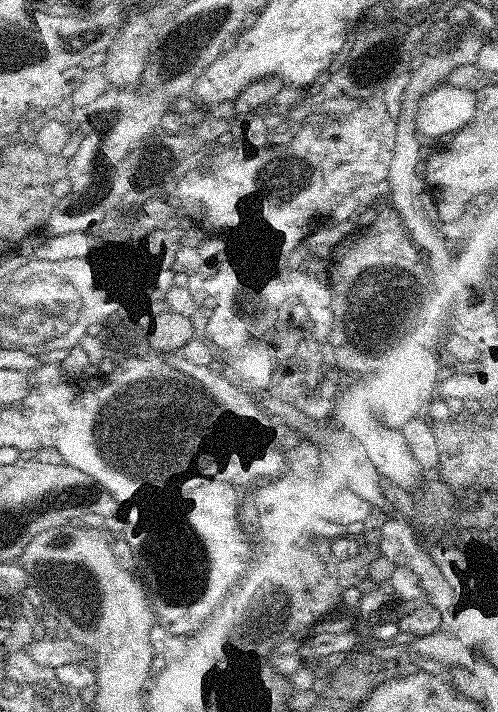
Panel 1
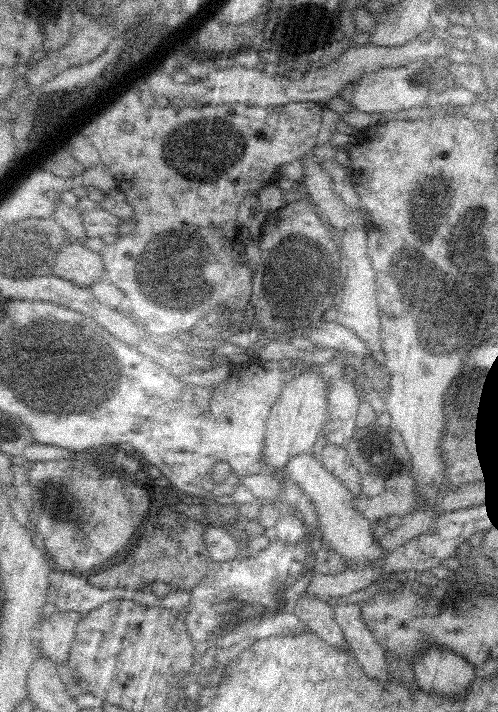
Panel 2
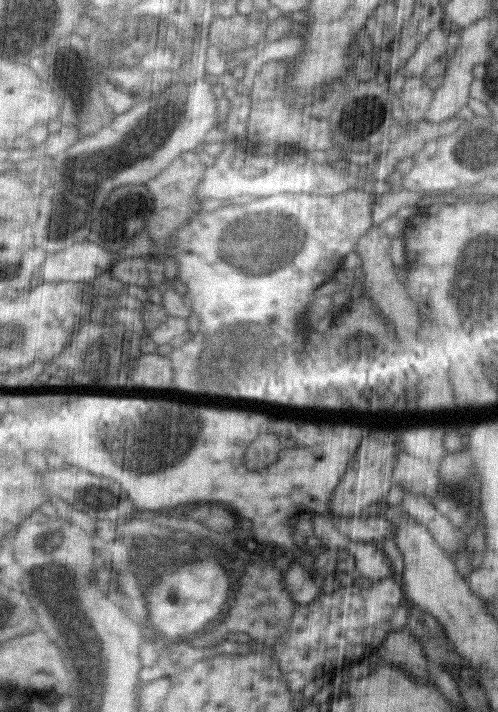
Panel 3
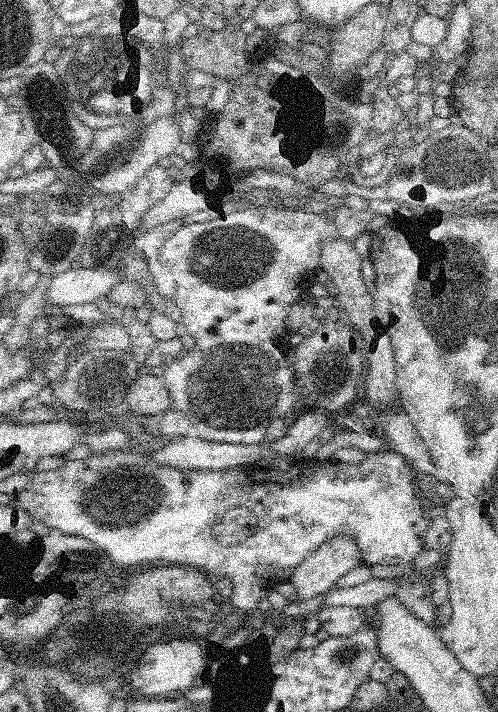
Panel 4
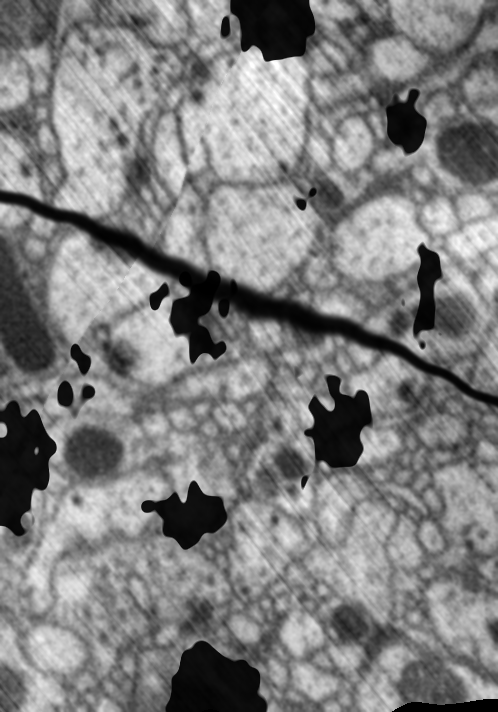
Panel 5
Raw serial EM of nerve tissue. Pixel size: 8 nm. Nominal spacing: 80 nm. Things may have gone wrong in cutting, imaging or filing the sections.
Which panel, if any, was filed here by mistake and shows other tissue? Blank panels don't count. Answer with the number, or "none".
5

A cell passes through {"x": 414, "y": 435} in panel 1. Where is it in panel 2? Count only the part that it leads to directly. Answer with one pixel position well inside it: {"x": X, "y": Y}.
{"x": 336, "y": 461}

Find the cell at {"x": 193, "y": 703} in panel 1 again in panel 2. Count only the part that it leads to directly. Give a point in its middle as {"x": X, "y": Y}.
{"x": 56, "y": 632}

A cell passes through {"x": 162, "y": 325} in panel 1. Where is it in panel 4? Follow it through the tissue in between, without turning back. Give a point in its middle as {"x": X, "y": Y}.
{"x": 148, "y": 396}

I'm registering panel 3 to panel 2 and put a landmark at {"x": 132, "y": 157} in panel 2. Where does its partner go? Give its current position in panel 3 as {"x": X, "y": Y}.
{"x": 197, "y": 258}

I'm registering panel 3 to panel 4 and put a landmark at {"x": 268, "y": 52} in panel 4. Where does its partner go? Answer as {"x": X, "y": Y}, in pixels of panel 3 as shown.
{"x": 295, "y": 32}

